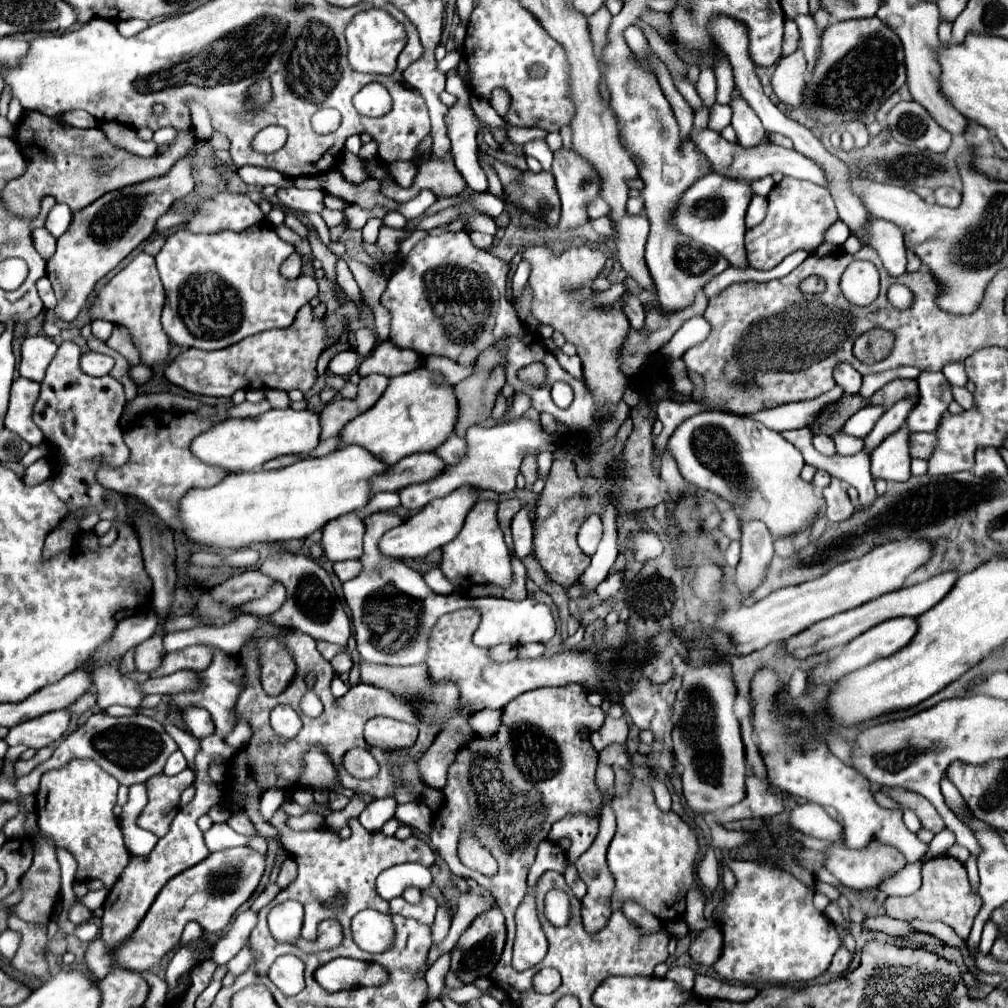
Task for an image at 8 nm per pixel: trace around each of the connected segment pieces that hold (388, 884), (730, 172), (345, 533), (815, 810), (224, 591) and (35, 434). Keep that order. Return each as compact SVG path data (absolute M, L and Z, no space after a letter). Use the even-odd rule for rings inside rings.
M422 864L392 866L392 868L384 870L376 880L378 894L384 900L392 900L392 898L402 896L402 892L410 886L414 886L418 890L426 890L426 888L430 888L430 884L432 884L430 870Z
M694 130L692 136L698 142L700 150L706 154L706 158L712 162L714 172L720 174L720 176L752 182L752 180L758 180L758 178L764 178L764 176L772 176L774 172L782 172L784 176L804 178L804 180L810 180L818 186L828 188L826 174L820 170L820 166L814 160L806 158L804 154L800 154L796 150L788 150L788 148L782 148L782 146L776 146L776 144L770 144L770 142L762 144L762 146L756 146L756 148L742 148L740 144L730 144L728 140L724 140L714 130L702 130L702 132Z
M354 512L328 522L322 532L322 548L328 560L360 559L363 553L364 524Z
M818 804L796 806L790 812L790 826L808 836L828 840L828 842L842 842L842 834L844 834L840 822L830 818L826 810Z
M248 568L246 572L234 576L234 578L228 578L222 584L216 584L210 590L210 594L216 600L224 600L232 606L232 604L242 604L242 602L262 598L272 584L274 584L274 580L270 576L264 576L258 570Z
M26 378L14 380L8 412L4 416L4 428L18 434L22 440L26 440L32 446L44 442L44 434L32 422L32 406L36 404L38 394L40 394L38 382L32 382Z

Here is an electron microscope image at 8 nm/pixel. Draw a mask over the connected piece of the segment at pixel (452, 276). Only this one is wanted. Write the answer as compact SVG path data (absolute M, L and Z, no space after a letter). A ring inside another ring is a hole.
M466 232L426 236L410 250L394 276L390 276L388 288L382 294L382 306L392 314L390 340L396 346L410 348L422 356L448 356L460 364L472 364L482 350L508 336L506 382L512 384L516 392L526 392L532 398L532 408L550 412L556 420L568 424L574 436L584 434L594 418L594 404L588 400L588 390L582 380L576 380L558 364L536 332L524 332L512 302L506 298L508 272L508 262L486 250L474 248ZM532 362L542 362L548 370L548 380L542 386L518 378L518 372ZM556 380L564 380L574 388L574 402L566 410L560 410L550 398L550 388Z

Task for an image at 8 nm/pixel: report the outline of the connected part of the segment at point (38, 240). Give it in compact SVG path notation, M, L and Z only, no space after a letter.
M34 228L32 230L32 240L34 240L34 246L44 260L48 260L54 254L56 238L46 228Z

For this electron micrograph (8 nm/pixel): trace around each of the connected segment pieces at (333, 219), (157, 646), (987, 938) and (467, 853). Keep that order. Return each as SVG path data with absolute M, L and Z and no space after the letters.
M325 208L321 213L321 217L326 222L328 228L332 228L340 224L344 219L344 214L342 211L333 211Z
M152 636L140 646L136 646L136 654L134 654L136 668L140 672L152 672L162 664L162 656L164 656L162 640L158 636Z
M988 920L985 923L979 944L980 953L986 954L991 950L991 947L998 936L998 932L998 927L992 921Z
M464 832L460 840L460 860L464 866L482 872L484 876L494 876L498 872L498 864L494 856L480 846L472 832Z

